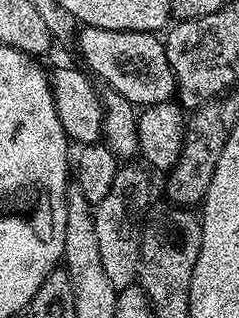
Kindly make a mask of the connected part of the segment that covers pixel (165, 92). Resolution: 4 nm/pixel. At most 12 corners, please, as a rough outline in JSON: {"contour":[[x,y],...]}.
{"contour":[[84,26],[84,68],[134,107],[177,80],[157,33]]}

